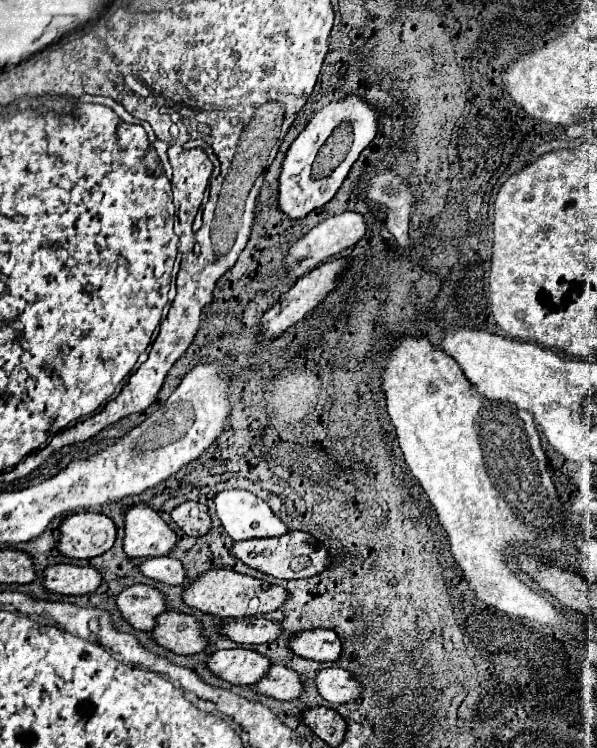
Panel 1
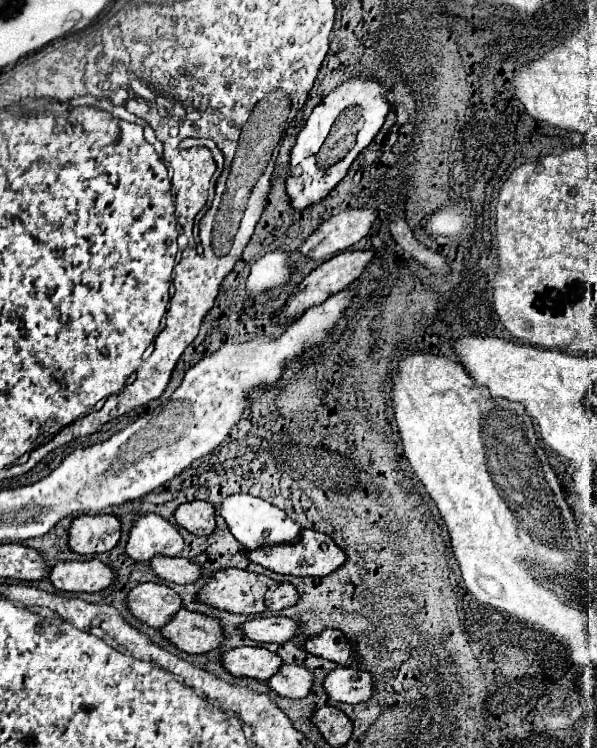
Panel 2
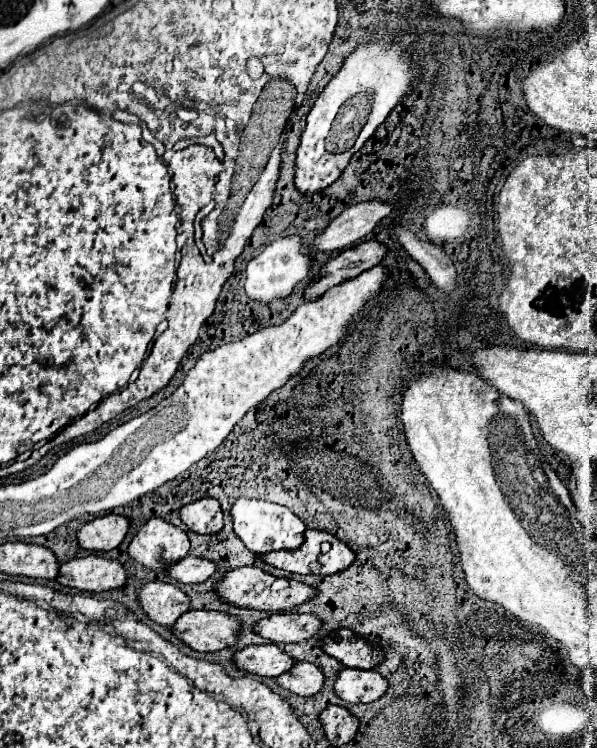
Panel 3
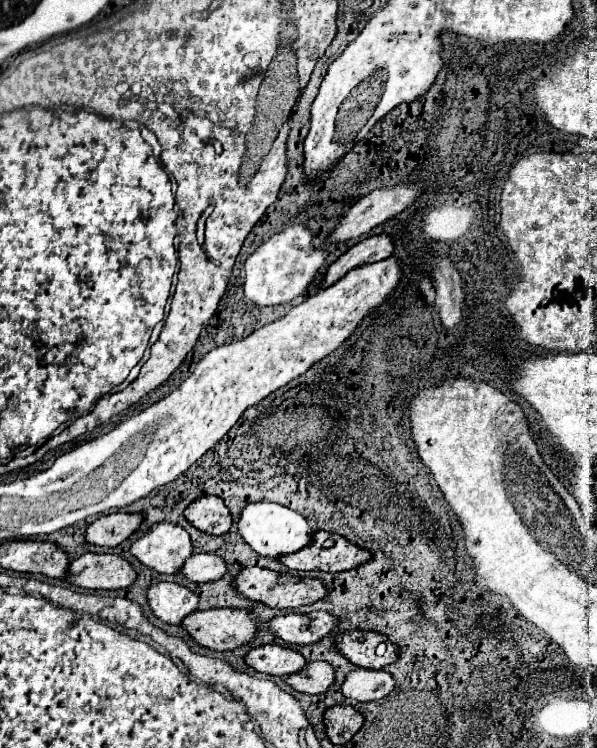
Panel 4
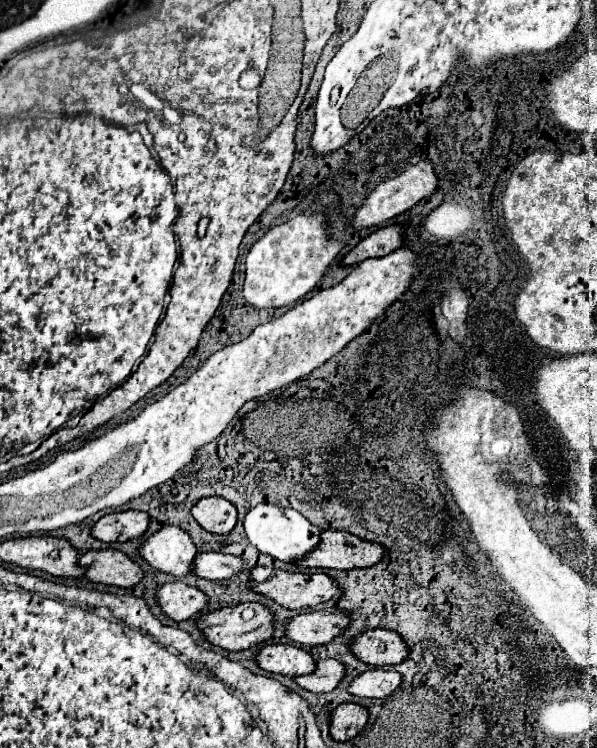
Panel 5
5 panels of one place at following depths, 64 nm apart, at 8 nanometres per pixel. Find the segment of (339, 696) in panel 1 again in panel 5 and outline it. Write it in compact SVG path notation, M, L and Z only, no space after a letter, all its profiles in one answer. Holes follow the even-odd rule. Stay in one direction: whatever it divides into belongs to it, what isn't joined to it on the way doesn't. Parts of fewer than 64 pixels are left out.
M374 668L358 674L350 682L348 692L360 698L386 698L400 686L400 682L402 682L402 676L396 674L394 670Z

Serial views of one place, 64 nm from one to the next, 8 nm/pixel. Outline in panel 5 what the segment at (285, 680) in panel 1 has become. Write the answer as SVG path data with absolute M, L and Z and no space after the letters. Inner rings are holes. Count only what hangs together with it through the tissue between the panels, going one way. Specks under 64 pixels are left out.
M332 658L316 660L316 670L312 674L296 676L294 682L308 692L332 692L344 676L344 664Z

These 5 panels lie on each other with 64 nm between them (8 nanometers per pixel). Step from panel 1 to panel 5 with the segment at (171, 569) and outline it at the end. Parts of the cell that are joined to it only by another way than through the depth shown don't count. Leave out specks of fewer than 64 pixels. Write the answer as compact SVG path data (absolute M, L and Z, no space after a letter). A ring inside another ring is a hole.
M216 552L198 554L194 560L194 574L204 580L226 580L242 570L242 560Z

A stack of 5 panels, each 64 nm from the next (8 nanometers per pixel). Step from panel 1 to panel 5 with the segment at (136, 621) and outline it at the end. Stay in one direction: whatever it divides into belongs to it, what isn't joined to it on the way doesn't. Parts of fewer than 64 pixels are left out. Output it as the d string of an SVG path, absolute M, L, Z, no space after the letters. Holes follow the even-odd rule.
M168 582L156 588L156 602L164 616L182 622L194 618L208 604L208 598L202 590L184 582Z

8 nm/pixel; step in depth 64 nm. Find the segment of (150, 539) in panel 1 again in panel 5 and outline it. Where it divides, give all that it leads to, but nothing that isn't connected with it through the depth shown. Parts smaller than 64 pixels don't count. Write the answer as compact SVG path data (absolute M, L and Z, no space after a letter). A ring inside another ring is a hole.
M162 526L158 532L154 532L148 540L144 540L138 548L140 556L154 568L172 576L186 576L192 572L192 560L196 558L196 546L190 540L190 536L180 526Z

